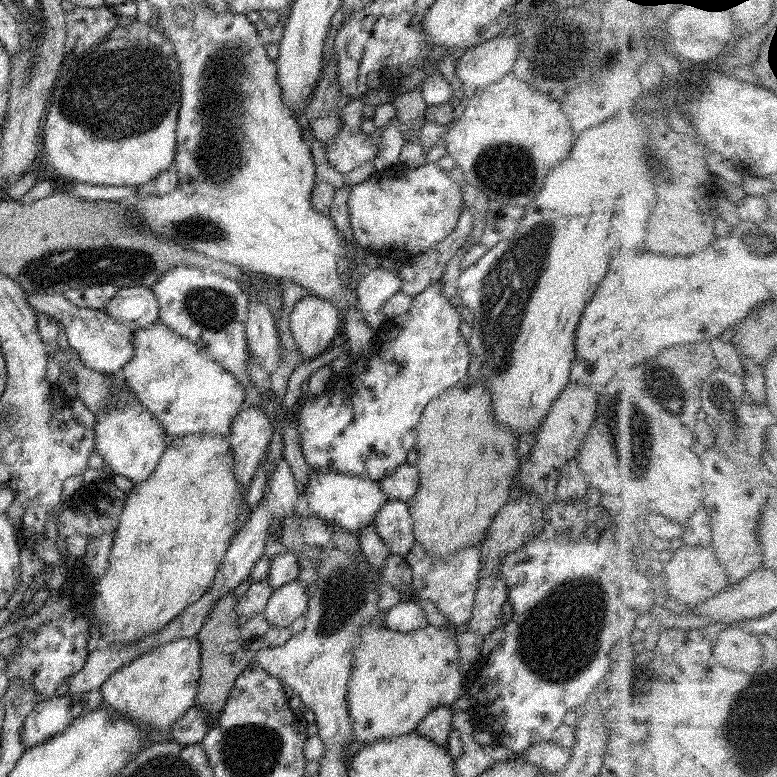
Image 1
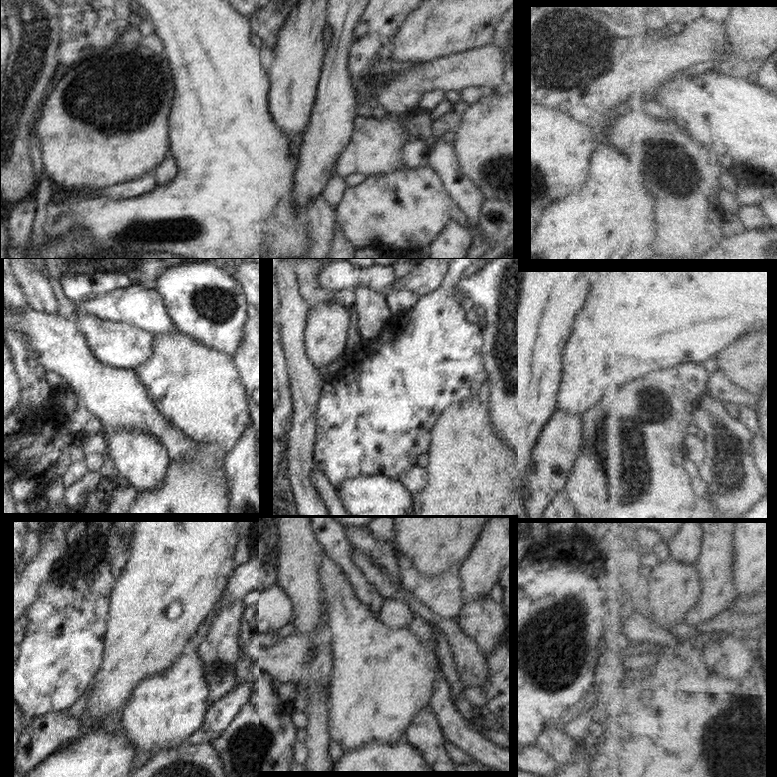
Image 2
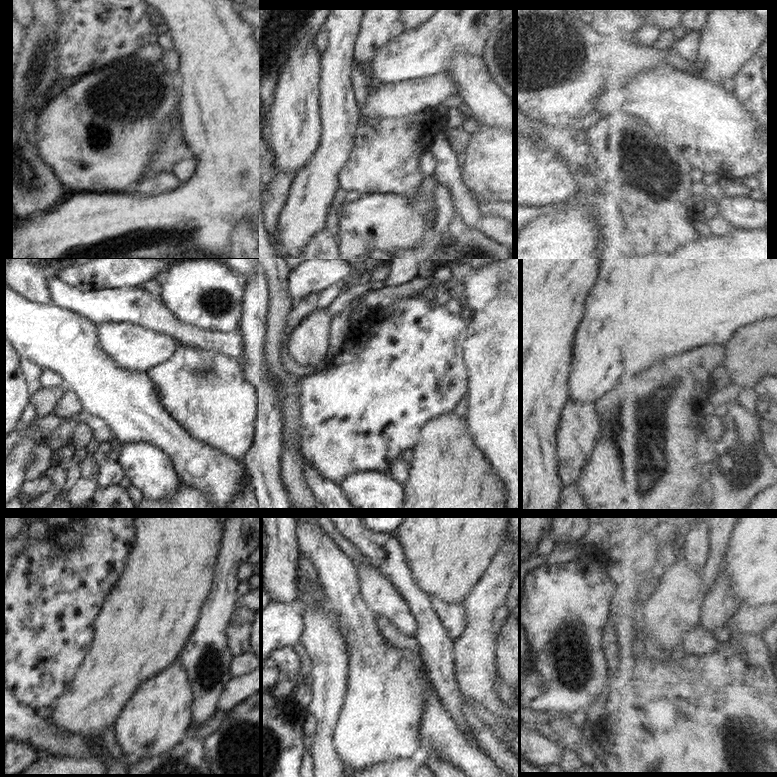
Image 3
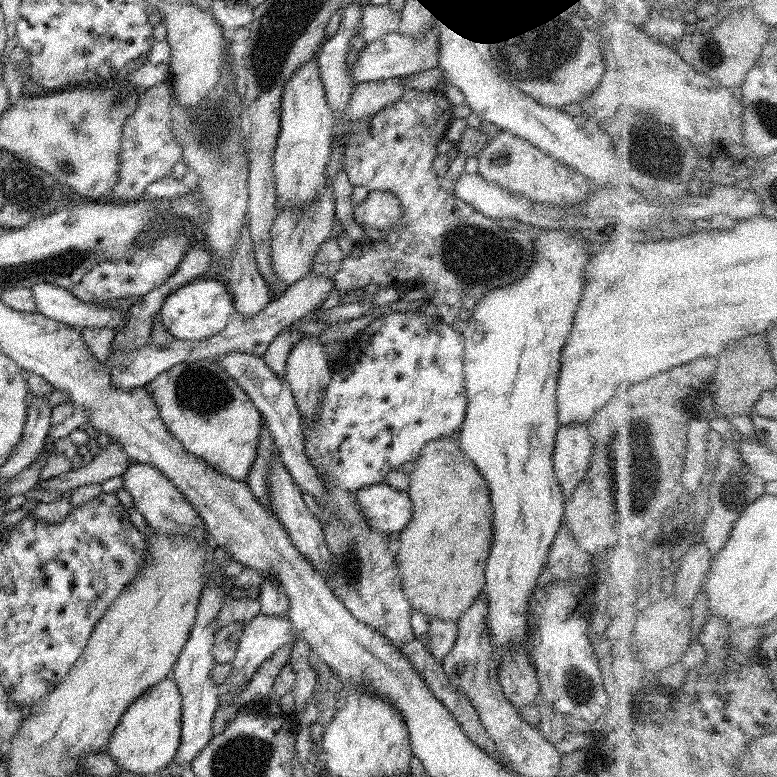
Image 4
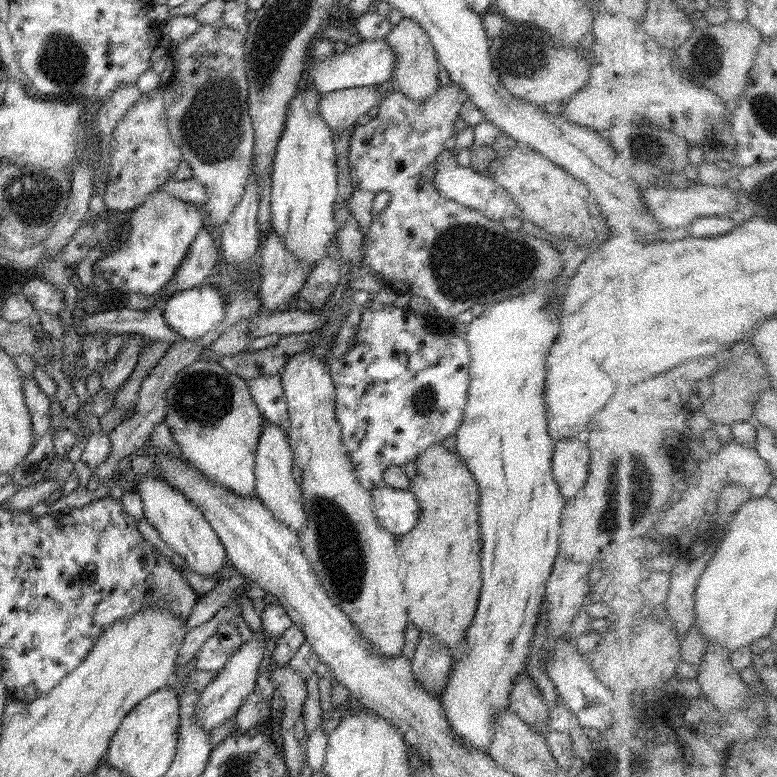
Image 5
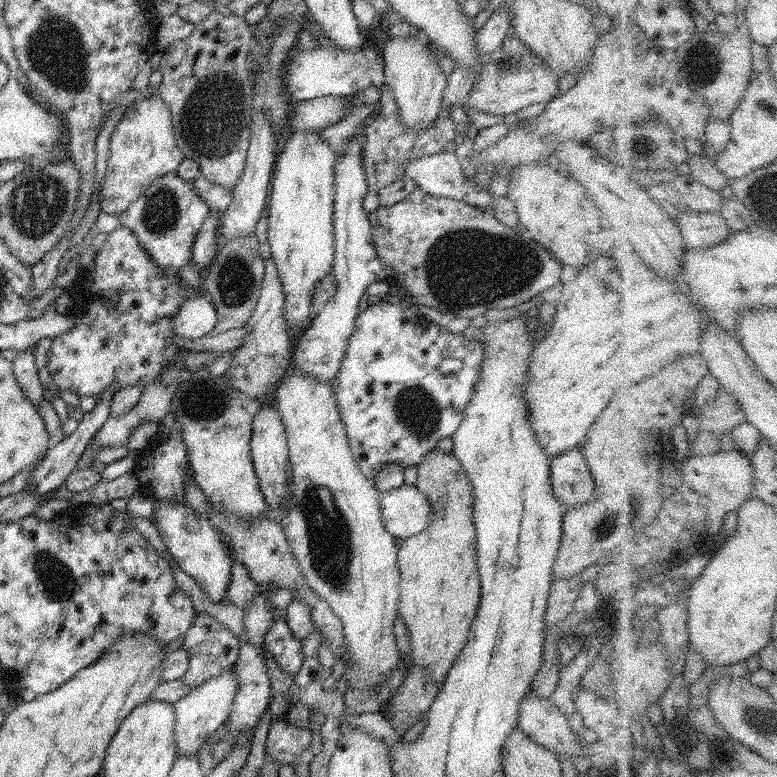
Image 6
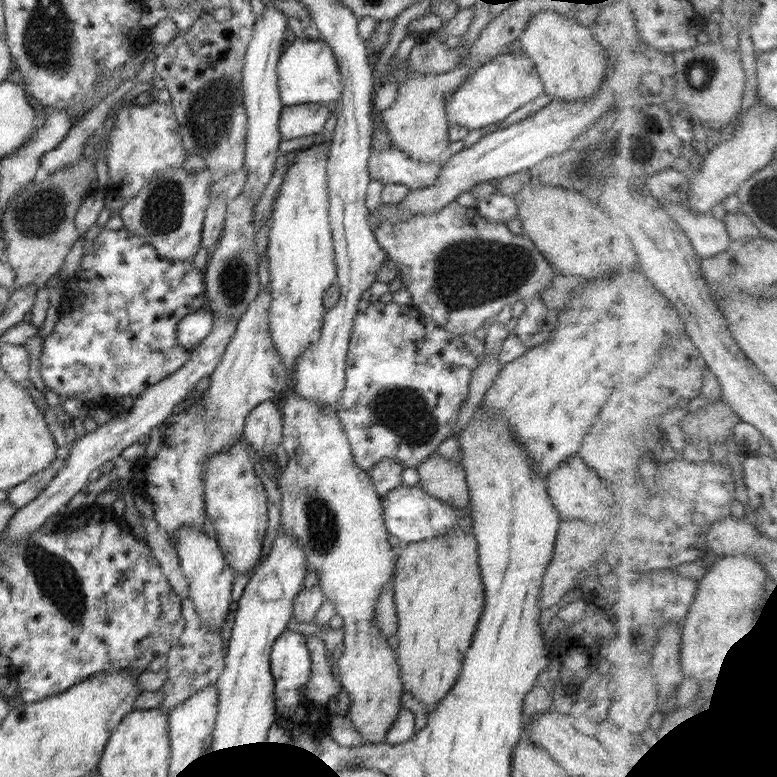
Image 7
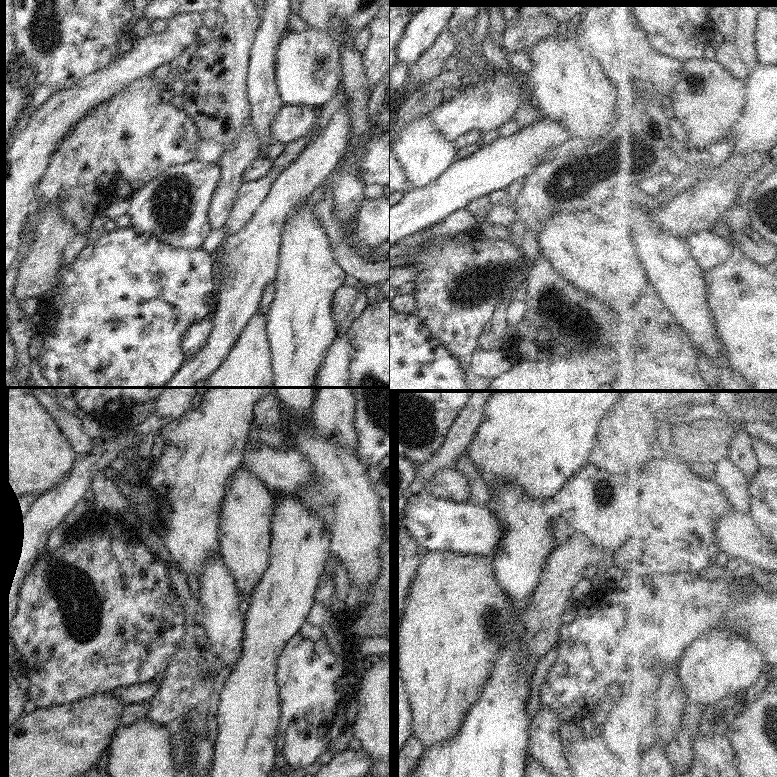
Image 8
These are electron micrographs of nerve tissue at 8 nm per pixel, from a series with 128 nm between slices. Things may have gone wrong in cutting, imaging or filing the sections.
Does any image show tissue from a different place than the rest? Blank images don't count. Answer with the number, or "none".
none

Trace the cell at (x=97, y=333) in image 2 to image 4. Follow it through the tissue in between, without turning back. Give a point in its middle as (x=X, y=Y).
(x=134, y=369)

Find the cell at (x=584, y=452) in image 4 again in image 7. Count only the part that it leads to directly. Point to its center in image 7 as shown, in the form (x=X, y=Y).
(x=577, y=491)

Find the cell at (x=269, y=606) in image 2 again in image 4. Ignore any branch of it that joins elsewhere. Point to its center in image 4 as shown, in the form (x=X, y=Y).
(x=265, y=635)

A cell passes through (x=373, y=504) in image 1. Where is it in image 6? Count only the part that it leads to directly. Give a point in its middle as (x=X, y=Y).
(x=406, y=512)

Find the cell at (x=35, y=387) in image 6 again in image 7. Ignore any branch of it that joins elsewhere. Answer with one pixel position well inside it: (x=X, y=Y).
(x=15, y=360)

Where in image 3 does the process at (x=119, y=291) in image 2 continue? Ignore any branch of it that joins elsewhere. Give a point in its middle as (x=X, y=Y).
(x=134, y=305)

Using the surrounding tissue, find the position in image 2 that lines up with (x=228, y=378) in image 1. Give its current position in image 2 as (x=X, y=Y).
(x=232, y=372)

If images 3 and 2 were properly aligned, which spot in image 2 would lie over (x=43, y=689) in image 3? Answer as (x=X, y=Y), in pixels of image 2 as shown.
(x=51, y=696)

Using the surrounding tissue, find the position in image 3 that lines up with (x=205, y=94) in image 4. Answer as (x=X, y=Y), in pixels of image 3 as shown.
(x=217, y=93)

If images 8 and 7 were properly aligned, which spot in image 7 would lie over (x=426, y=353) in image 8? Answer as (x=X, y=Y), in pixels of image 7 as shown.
(x=425, y=347)

